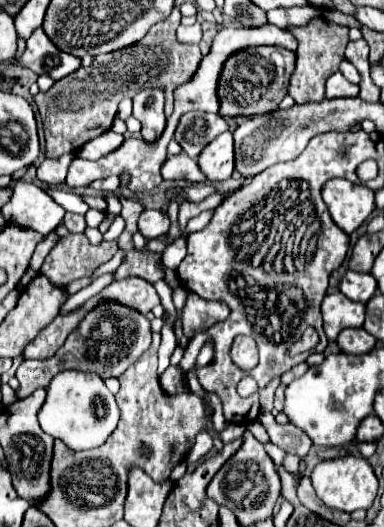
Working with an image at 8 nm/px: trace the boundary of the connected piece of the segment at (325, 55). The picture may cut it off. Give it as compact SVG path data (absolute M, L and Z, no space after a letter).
M322 16L312 18L306 26L292 26L288 28L292 36L298 40L298 60L296 60L296 70L290 80L290 90L288 94L296 100L296 104L310 102L310 100L322 100L324 98L324 82L330 74L338 72L338 64L344 58L345 48L348 44L348 28L338 26Z

